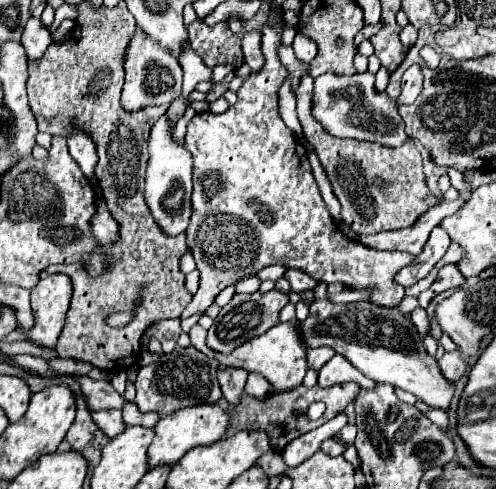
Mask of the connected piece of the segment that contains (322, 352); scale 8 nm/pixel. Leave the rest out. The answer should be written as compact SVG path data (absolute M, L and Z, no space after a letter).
M322 346L322 348L310 348L310 350L308 350L308 366L320 370L334 354L336 354L336 352L334 352L332 348L328 348L328 346Z

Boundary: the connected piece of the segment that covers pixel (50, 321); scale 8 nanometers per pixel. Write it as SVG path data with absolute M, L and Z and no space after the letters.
M52 274L42 278L32 290L32 312L34 312L34 328L28 332L28 338L54 348L64 318L72 298L72 280L66 274Z

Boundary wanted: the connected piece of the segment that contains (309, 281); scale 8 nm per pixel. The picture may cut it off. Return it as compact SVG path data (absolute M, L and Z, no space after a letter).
M286 268L286 280L290 282L290 286L292 286L292 290L294 292L300 292L300 290L312 290L318 282L314 280L314 278L310 278L308 274L304 274L304 272L300 272L300 270L296 270L296 268Z

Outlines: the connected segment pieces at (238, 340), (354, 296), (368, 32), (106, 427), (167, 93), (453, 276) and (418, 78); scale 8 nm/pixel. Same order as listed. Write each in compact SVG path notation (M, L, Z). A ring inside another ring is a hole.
M278 290L270 292L254 292L254 294L234 294L234 298L220 310L216 324L208 330L208 346L220 354L228 354L240 344L248 342L270 330L278 322L280 310L288 304L288 296Z
M344 288L340 294L328 294L328 300L330 302L336 302L336 304L346 304L346 302L358 302L358 300L364 300L364 298L368 298L372 292L368 292L368 288L366 290L348 290L348 288Z
M381 21L375 25L365 25L363 29L355 36L354 44L356 47L364 40L368 40L372 35L376 34L382 28Z
M110 410L110 412L94 412L94 422L104 430L108 438L114 438L126 430L126 424L122 420L122 410Z
M136 30L136 36L132 38L132 44L126 52L126 64L124 64L125 81L122 90L122 106L126 112L136 112L148 106L162 106L172 104L182 96L182 66L178 60L160 48L154 40L148 40L144 32Z
M448 264L444 270L438 272L436 284L434 286L448 286L448 288L458 288L464 282L464 276L456 270L454 264ZM446 270L446 272L444 272Z
M418 64L410 66L410 70L406 70L402 76L402 96L400 96L398 104L412 102L422 90L422 80L424 80L424 76L422 76L420 66Z

